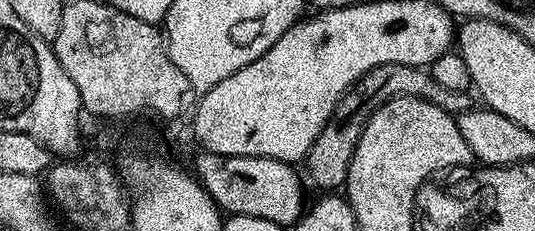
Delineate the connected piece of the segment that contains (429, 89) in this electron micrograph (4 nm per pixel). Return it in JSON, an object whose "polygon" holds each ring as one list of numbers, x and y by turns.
{"polygon":[[387,64,370,70,341,98,340,105,336,107,336,113,332,115,322,134,308,151,306,157,308,172,312,175,313,182,318,187,324,188,320,190,340,190,347,185,350,162,354,158,358,140,362,138,362,132,368,120,387,100,393,100,401,94,413,96,419,100,429,100,453,114,462,113,474,104,473,97,468,92,455,92,438,86,438,82,434,82,431,71,415,64]]}

